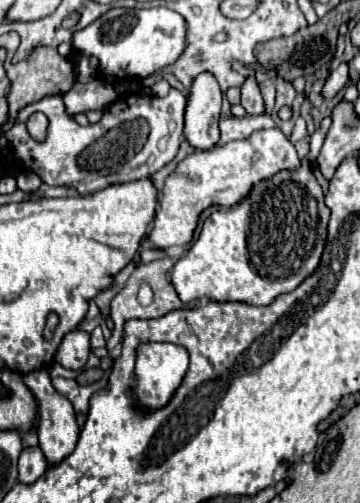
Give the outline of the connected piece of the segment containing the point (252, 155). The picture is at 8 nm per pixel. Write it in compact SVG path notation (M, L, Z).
M280 129L256 131L248 139L232 141L208 151L196 151L178 163L176 171L166 179L162 189L162 203L156 211L150 239L156 247L168 249L172 245L186 245L192 241L200 213L212 205L234 207L250 195L252 187L260 181L272 179L276 173L288 169L296 171L300 157L294 145Z

